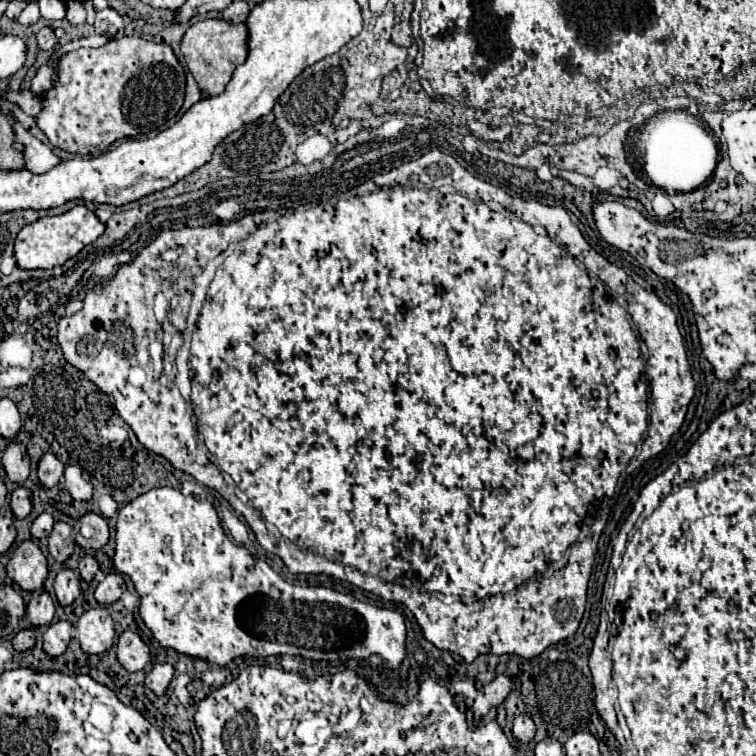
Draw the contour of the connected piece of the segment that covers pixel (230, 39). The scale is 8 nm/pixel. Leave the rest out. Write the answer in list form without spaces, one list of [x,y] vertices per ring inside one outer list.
[[[200,20],[186,30],[180,40],[180,50],[198,88],[208,96],[218,96],[226,88],[234,68],[242,64],[248,56],[246,24],[230,24],[224,20]]]

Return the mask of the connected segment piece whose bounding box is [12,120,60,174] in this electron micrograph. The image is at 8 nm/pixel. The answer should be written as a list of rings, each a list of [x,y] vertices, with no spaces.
[[[14,120],[12,130],[14,130],[16,140],[26,146],[26,150],[24,150],[24,160],[26,160],[26,168],[28,168],[30,172],[42,174],[42,172],[48,172],[50,168],[54,168],[54,166],[60,164],[60,158],[52,152],[52,148],[46,146],[46,144],[42,144],[42,142],[40,142],[38,138],[34,138],[28,130],[24,130],[20,122]]]

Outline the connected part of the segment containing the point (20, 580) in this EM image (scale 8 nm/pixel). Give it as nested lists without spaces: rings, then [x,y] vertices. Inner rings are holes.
[[[24,540],[14,550],[6,566],[6,572],[8,572],[8,578],[16,582],[22,590],[28,590],[28,592],[42,590],[44,580],[48,576],[46,556],[40,552],[34,540]]]

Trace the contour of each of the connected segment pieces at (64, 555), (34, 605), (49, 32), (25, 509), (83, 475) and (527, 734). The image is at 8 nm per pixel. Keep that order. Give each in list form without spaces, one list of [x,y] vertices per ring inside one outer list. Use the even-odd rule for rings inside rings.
[[[56,522],[56,524],[54,524],[54,530],[52,530],[48,542],[50,542],[50,544],[48,544],[50,556],[52,556],[56,562],[60,562],[60,564],[64,564],[64,562],[70,558],[70,554],[74,552],[72,528],[70,528],[66,522]]]
[[[48,592],[34,594],[26,608],[26,620],[32,626],[48,626],[54,618],[54,602]]]
[[[40,28],[40,32],[36,34],[36,44],[38,44],[38,48],[44,48],[44,50],[54,48],[58,44],[54,30],[52,28]]]
[[[18,486],[18,488],[12,492],[10,508],[12,508],[12,512],[14,512],[14,516],[16,516],[18,520],[26,518],[26,516],[30,514],[30,510],[32,510],[32,494],[30,494],[30,490],[24,488],[24,486]]]
[[[68,466],[64,472],[64,486],[70,492],[74,500],[90,500],[92,498],[92,484],[88,472],[84,472],[80,466]]]
[[[520,714],[514,718],[514,726],[512,726],[512,734],[516,740],[528,744],[534,740],[534,734],[536,734],[536,726],[532,722],[532,718],[528,714]]]

